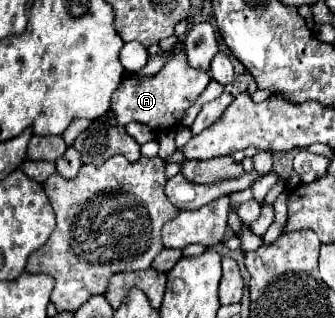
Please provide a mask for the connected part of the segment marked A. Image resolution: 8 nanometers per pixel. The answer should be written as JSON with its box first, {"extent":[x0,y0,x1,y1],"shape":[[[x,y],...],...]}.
{"extent":[112,42,210,132],"shape":[[[178,42],[174,50],[164,52],[168,54],[164,68],[154,76],[140,76],[140,74],[128,74],[122,78],[120,86],[112,94],[112,110],[118,118],[120,126],[126,126],[128,122],[140,122],[150,126],[154,132],[170,130],[174,124],[180,124],[186,110],[196,104],[198,96],[204,92],[204,88],[210,82],[208,72],[196,70],[188,66],[188,60],[184,56],[184,44]]]}

